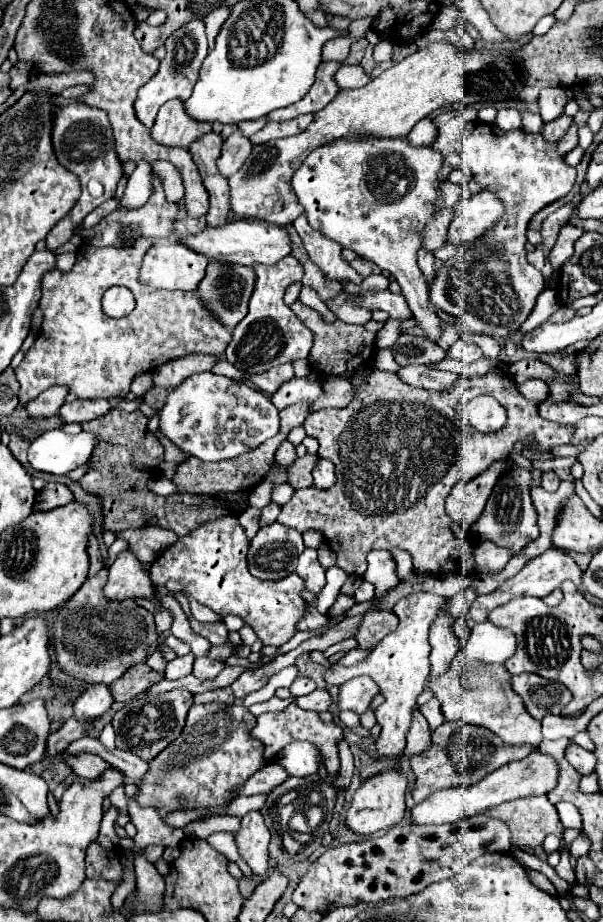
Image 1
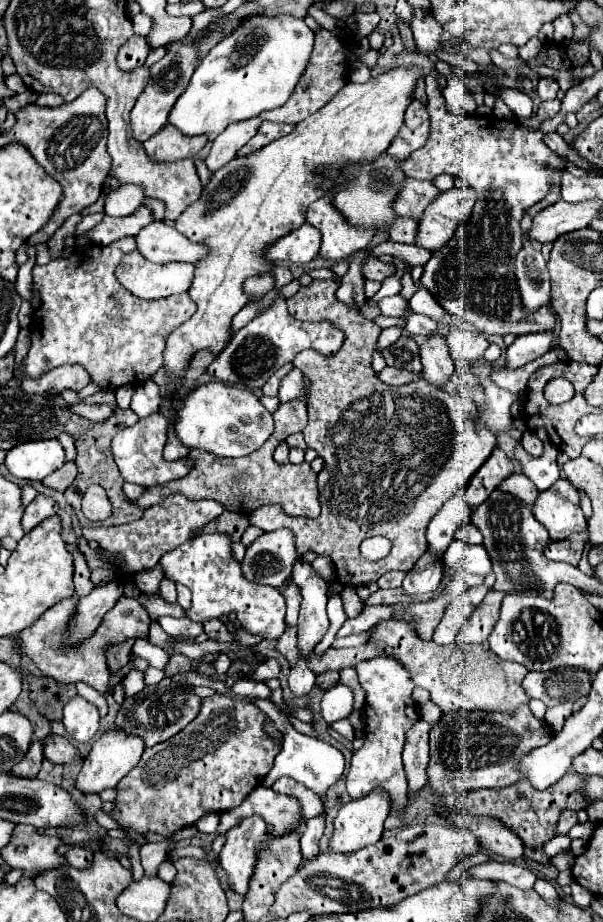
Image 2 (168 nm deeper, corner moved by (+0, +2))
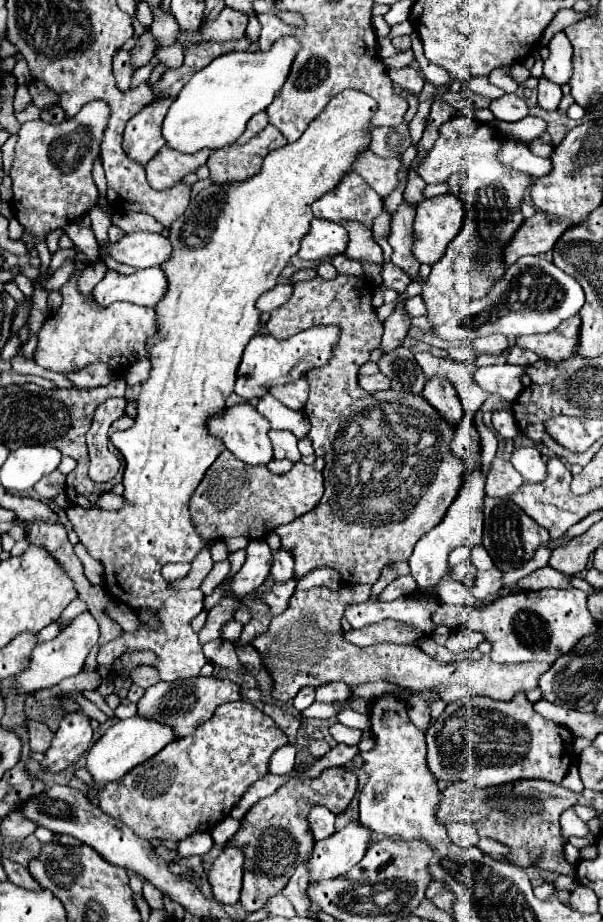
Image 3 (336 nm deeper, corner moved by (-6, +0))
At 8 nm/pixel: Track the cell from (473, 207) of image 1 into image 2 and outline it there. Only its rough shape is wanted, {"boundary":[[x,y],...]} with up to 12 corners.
{"boundary":[[469,186],[443,192],[421,220],[417,244],[443,248],[471,218]]}

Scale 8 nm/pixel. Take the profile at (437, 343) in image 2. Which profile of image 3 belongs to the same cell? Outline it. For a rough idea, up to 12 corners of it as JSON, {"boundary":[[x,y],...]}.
{"boundary":[[429,378],[423,398],[449,424],[459,424],[463,408],[443,378]]}

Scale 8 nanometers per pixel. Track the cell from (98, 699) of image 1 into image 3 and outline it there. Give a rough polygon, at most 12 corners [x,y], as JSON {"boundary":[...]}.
{"boundary":[[83,712],[65,714],[41,768],[77,764],[93,730]]}

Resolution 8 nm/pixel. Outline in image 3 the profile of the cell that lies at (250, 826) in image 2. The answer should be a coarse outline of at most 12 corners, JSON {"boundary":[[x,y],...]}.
{"boundary":[[225,848],[209,868],[211,892],[237,904],[243,852]]}

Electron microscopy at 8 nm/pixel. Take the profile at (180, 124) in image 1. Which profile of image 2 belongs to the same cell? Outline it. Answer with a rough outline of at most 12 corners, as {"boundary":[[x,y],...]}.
{"boundary":[[165,124],[143,142],[151,160],[193,158],[207,136],[185,136]]}

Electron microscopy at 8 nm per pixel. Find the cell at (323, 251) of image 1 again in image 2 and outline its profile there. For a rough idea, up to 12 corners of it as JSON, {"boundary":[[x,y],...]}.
{"boundary":[[323,196],[307,208],[321,232],[319,256],[341,260],[365,248],[373,232],[349,228]]}

